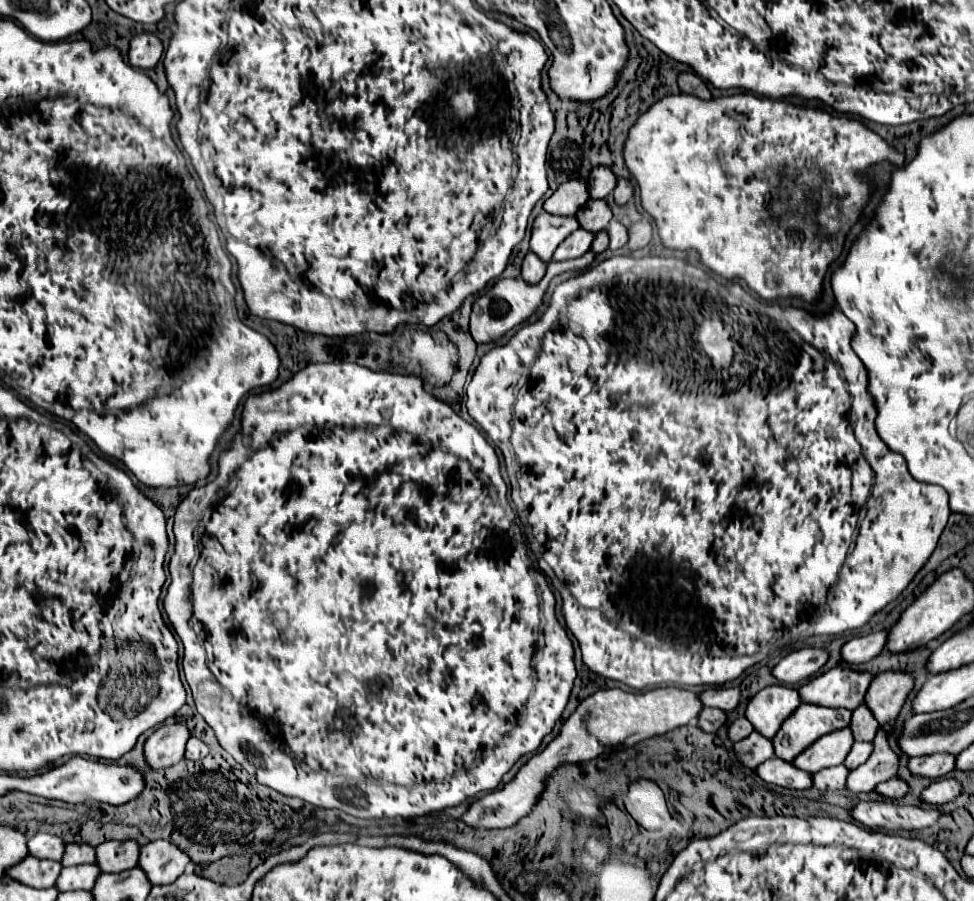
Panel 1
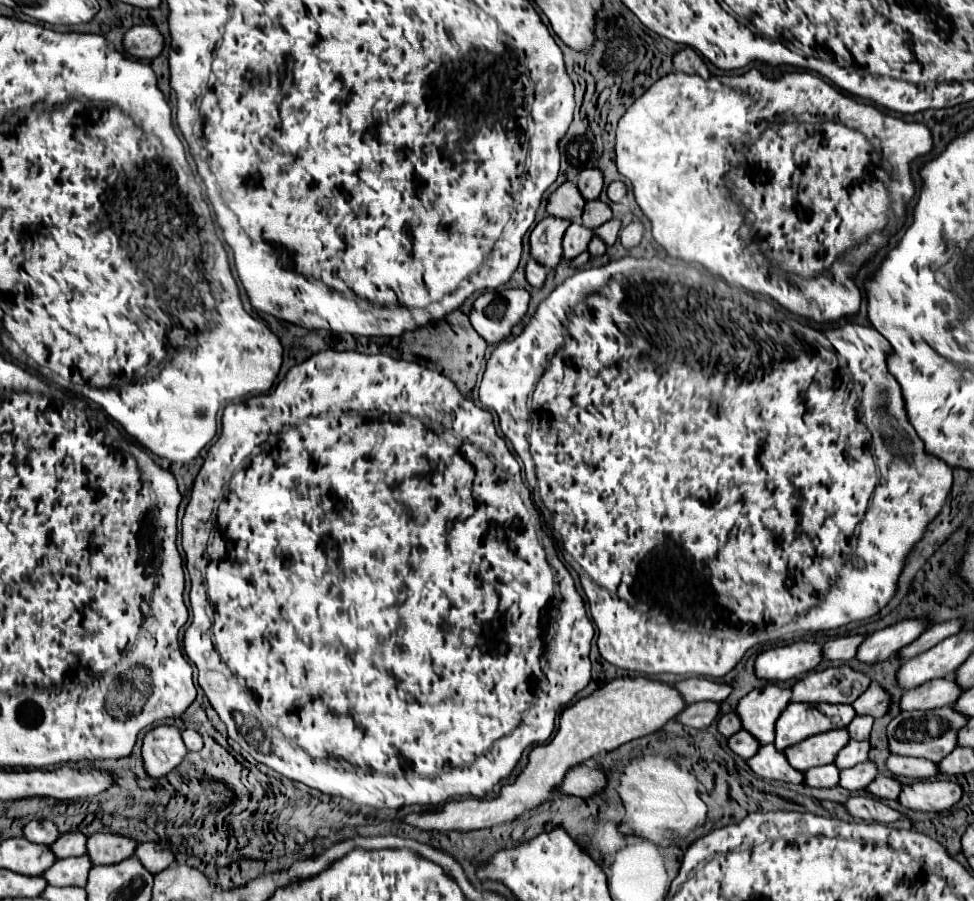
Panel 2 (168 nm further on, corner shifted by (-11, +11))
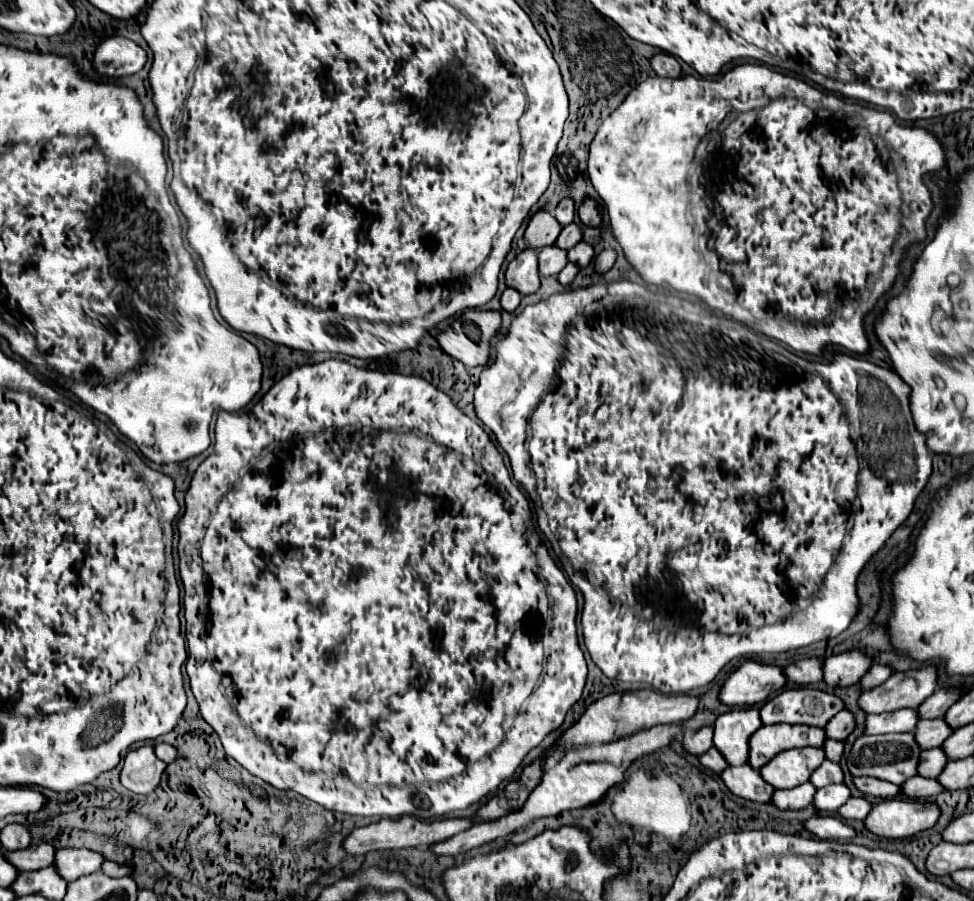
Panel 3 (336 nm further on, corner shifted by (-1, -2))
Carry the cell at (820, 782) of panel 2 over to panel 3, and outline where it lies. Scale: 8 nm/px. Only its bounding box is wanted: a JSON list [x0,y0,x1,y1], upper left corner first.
[771,783,815,809]

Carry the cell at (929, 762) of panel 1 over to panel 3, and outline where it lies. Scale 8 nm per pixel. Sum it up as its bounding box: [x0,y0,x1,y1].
[853,777,899,799]

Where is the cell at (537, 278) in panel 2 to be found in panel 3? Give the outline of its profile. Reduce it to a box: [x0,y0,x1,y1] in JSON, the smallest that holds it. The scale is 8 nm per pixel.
[501,287,521,313]

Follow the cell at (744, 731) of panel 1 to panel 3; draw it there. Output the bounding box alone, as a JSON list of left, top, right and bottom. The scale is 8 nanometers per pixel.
[681,727,713,755]

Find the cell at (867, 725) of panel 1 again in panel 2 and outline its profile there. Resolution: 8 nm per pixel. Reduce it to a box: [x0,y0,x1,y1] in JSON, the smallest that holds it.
[847,716,873,740]

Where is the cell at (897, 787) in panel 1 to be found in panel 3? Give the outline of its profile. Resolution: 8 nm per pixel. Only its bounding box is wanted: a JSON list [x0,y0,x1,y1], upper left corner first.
[837,797,871,819]

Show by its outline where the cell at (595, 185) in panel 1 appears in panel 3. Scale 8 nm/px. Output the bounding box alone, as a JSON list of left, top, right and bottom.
[553,199,575,227]

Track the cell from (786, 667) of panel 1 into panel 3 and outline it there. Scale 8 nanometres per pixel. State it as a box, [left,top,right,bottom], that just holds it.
[719,661,785,707]

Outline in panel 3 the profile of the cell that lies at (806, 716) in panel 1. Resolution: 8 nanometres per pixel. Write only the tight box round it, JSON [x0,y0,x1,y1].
[747,723,825,769]

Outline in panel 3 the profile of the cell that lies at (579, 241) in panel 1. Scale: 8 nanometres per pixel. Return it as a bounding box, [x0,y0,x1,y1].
[539,247,567,277]

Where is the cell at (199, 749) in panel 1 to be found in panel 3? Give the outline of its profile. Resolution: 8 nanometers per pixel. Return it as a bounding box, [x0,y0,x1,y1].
[155,743,177,763]

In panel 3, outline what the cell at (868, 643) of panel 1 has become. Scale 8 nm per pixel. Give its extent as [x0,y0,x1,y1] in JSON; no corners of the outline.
[783,657,821,685]

